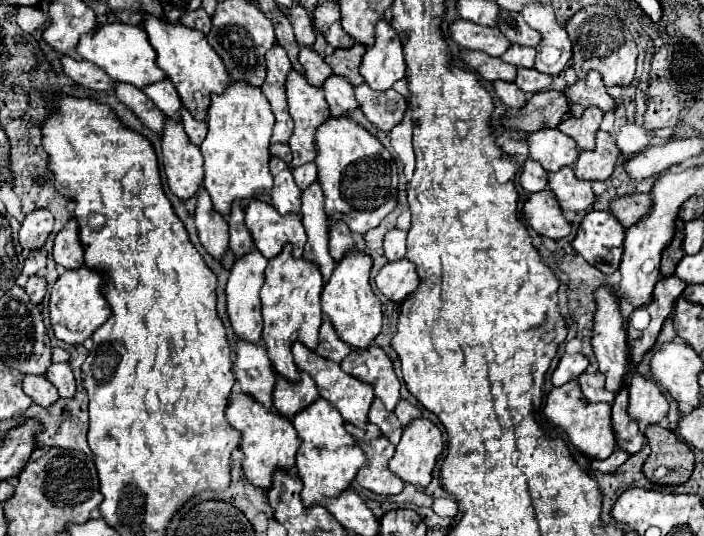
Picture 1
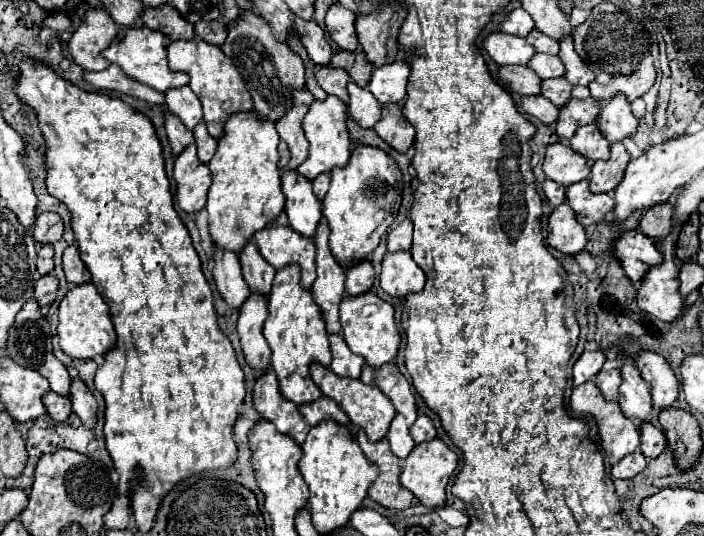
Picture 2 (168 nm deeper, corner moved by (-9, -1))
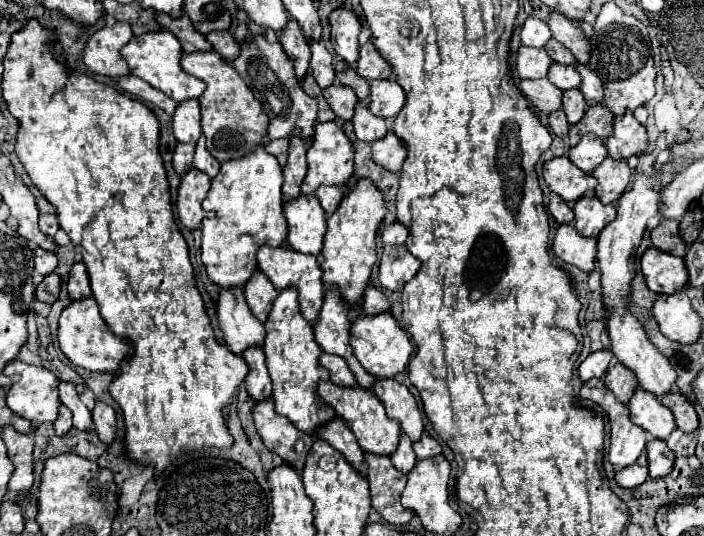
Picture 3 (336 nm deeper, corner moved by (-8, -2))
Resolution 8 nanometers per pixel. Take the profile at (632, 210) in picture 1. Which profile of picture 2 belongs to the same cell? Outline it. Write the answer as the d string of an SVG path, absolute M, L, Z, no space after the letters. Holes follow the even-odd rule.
M661 203L643 215L639 231L651 239L663 241L671 233L671 227L673 227L673 205L669 207L669 203Z

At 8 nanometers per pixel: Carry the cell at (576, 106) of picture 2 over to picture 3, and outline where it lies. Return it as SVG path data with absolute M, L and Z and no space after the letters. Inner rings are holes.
M604 104L588 106L584 118L580 122L572 124L568 130L570 146L576 146L586 132L594 132L596 136L606 138L612 132L612 120L614 120L614 114Z

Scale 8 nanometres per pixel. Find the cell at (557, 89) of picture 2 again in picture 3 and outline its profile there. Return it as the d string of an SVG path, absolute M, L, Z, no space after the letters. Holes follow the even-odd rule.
M564 90L562 92L562 110L568 116L568 122L574 124L584 116L586 110L586 100L580 90Z

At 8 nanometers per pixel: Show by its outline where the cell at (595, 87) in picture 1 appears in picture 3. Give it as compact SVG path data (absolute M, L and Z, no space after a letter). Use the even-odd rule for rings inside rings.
M630 110L620 116L614 116L614 130L606 138L608 156L630 158L632 154L640 154L648 148L646 138L646 128L634 118Z

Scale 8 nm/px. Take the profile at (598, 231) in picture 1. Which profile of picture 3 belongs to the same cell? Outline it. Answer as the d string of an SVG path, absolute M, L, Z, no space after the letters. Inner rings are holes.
M650 246L642 258L640 268L646 280L646 286L656 294L672 294L688 282L688 272L684 260L674 254L664 254Z

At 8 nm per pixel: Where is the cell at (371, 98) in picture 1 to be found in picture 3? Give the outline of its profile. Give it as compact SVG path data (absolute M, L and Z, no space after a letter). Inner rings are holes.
M388 130L388 134L384 138L378 138L376 142L372 142L372 156L374 156L376 164L384 166L390 172L398 172L404 164L406 150L404 150L404 144L400 142L400 138L396 138L396 134L392 134L392 130Z

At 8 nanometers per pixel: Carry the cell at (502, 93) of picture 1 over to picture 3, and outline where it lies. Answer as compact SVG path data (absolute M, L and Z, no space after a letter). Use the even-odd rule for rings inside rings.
M556 110L556 114L548 114L548 124L556 136L566 136L568 132L568 120L562 110Z

